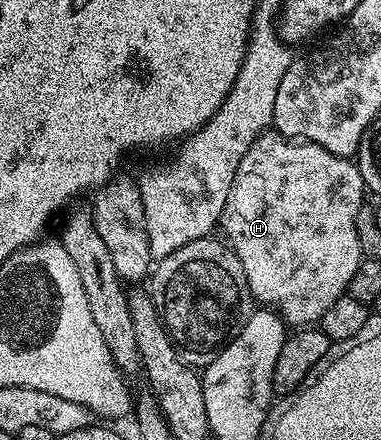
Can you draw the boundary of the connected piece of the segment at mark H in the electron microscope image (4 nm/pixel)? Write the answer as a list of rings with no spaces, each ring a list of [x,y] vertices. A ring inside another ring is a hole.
[[[273,130],[263,132],[256,138],[256,142],[252,142],[252,146],[248,146],[248,154],[244,154],[244,158],[240,158],[236,178],[232,178],[230,183],[228,202],[224,202],[222,211],[220,232],[223,232],[221,235],[224,237],[225,243],[230,245],[236,258],[240,258],[240,266],[244,266],[250,294],[259,305],[269,308],[271,312],[277,312],[287,325],[314,326],[321,321],[324,310],[328,310],[328,306],[332,306],[332,302],[336,302],[336,298],[347,295],[352,282],[352,274],[356,274],[356,270],[364,258],[360,250],[360,238],[356,238],[356,214],[364,207],[362,192],[364,193],[364,185],[357,163],[353,159],[337,156],[324,150],[324,146],[311,144],[309,140],[295,140],[289,136],[282,136]]]

